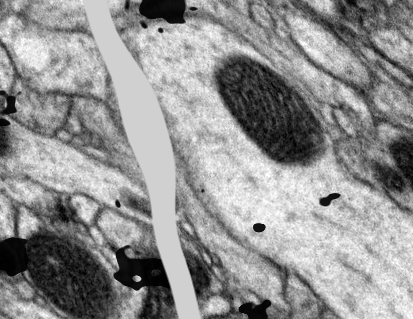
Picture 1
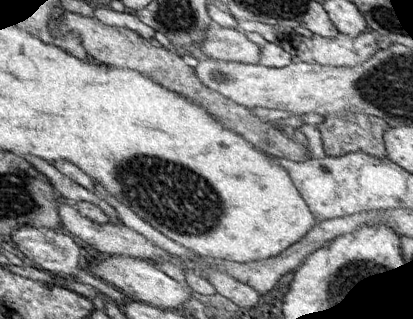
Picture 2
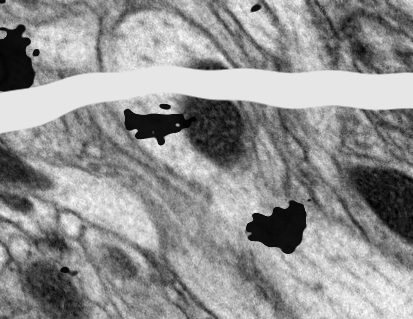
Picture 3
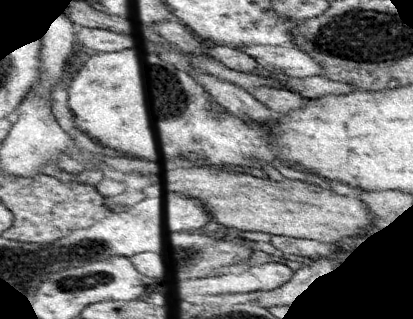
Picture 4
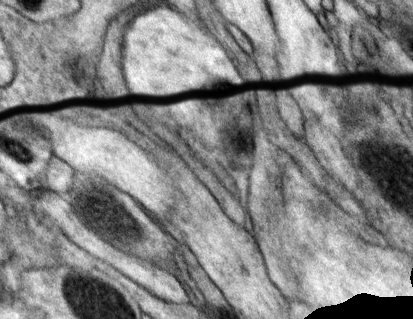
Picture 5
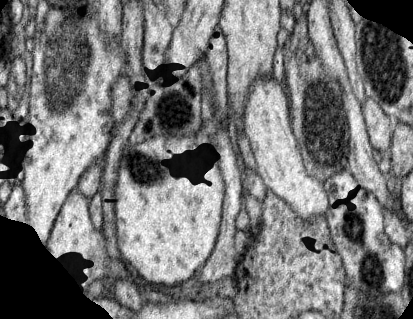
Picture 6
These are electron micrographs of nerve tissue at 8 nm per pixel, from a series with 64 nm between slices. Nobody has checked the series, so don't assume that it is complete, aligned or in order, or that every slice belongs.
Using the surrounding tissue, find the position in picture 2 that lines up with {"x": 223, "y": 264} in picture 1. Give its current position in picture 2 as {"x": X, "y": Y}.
{"x": 145, "y": 41}

